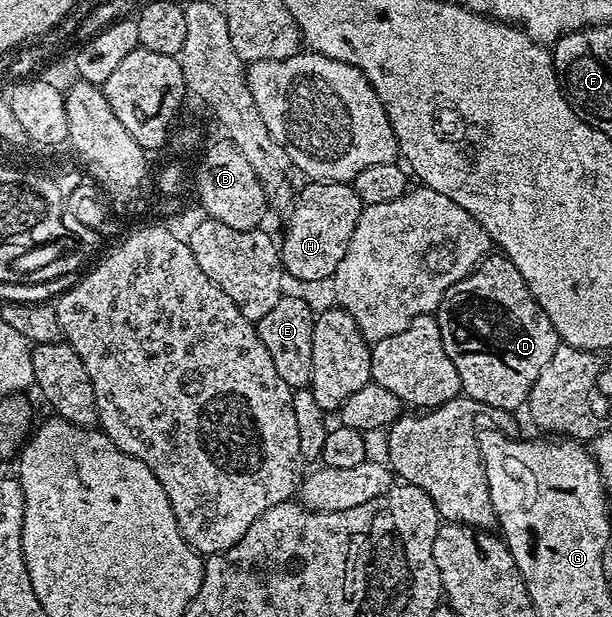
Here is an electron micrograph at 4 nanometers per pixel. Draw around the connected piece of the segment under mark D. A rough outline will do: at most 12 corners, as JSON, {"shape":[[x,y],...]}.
{"shape":[[484,256],[437,309],[462,395],[522,409],[561,342]]}

